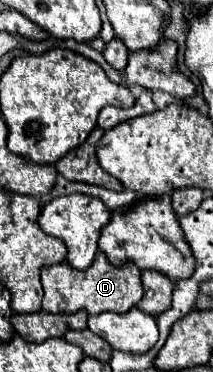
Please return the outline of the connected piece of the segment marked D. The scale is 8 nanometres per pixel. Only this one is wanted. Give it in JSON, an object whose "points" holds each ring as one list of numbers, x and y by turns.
{"points":[[97,254,93,264,87,270,75,270,67,262,43,266,41,268,41,284,43,284,43,310,57,314,73,314,85,308,89,314,99,312,127,312,131,310,143,296,141,286,141,270,133,262,123,262,123,266,113,266,105,254]]}

